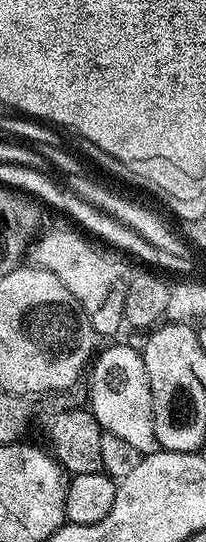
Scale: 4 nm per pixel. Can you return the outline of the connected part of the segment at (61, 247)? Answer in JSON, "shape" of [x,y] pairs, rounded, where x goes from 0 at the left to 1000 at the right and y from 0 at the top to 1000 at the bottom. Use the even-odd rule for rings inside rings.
{"shape":[[[350,424],[248,426],[199,443],[184,439],[150,456],[155,483],[267,504],[267,511],[306,518],[306,528],[335,535],[345,548],[364,548],[403,577],[422,577],[422,592],[442,592],[442,607],[461,607],[476,622],[549,618],[583,603],[612,601],[617,533],[655,506],[650,494],[626,494],[631,480],[592,465],[515,459],[437,445],[388,424]]]}

